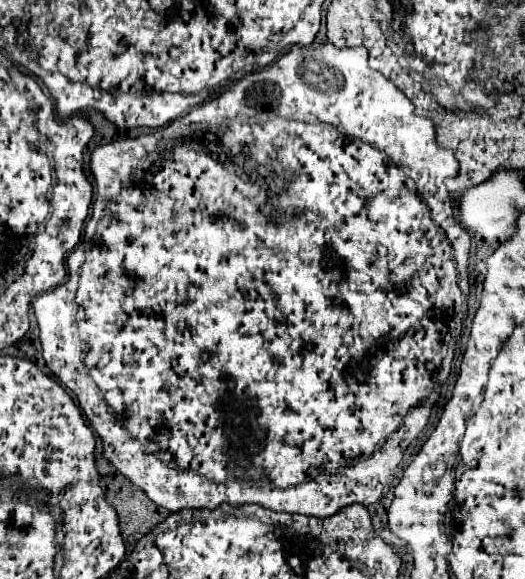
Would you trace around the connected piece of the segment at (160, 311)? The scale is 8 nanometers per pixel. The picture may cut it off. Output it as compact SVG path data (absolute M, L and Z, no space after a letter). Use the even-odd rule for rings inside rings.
M324 44L320 48L292 46L290 52L280 56L274 64L246 74L220 96L192 108L188 114L176 118L168 126L136 138L118 137L110 144L96 148L92 152L90 170L96 178L98 196L116 196L116 198L110 200L106 208L92 208L92 218L88 220L84 228L84 238L82 238L82 240L90 240L90 244L80 242L68 255L66 260L68 280L58 288L38 296L32 302L32 306L40 326L40 342L44 348L46 366L60 380L64 388L76 394L88 424L96 430L96 434L104 442L104 456L126 478L130 476L132 484L142 488L152 502L156 502L158 506L170 512L178 512L184 508L214 510L226 502L234 508L244 504L258 504L274 512L328 518L334 512L338 512L342 506L358 502L366 506L375 532L387 544L394 548L394 543L407 543L406 540L393 534L388 527L388 510L394 500L394 486L400 482L400 478L404 476L404 470L416 458L416 454L409 456L409 446L428 424L430 410L438 400L438 394L436 394L438 386L434 386L434 378L438 378L438 370L443 363L450 361L451 364L452 358L448 358L448 355L453 353L454 347L448 347L448 344L450 344L452 332L456 336L460 332L462 320L468 310L469 296L470 236L459 223L456 224L452 200L444 186L446 178L454 178L458 174L458 160L454 152L444 150L436 144L436 132L434 132L432 120L416 116L414 104L404 96L404 92L400 92L390 80L386 80L380 72L368 66L368 52L364 46L358 46L358 48L334 48L332 44ZM246 408L250 412L248 416L254 416L254 408L256 408L256 430L254 428L230 430L230 410L240 410L244 414L242 418L246 418Z

